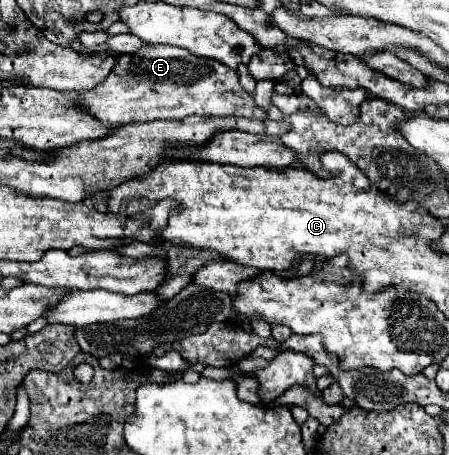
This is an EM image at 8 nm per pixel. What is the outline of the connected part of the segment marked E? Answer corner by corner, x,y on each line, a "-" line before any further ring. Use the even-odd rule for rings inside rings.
148,45
136,55
120,55
114,71
96,89
82,91
78,99
90,115
96,115
104,125
134,123
138,119
118,115
160,115
144,119
182,119
188,115
206,117
245,117
266,119
268,113
254,103
254,97
246,93
238,81
238,73
214,59
202,59
170,45

